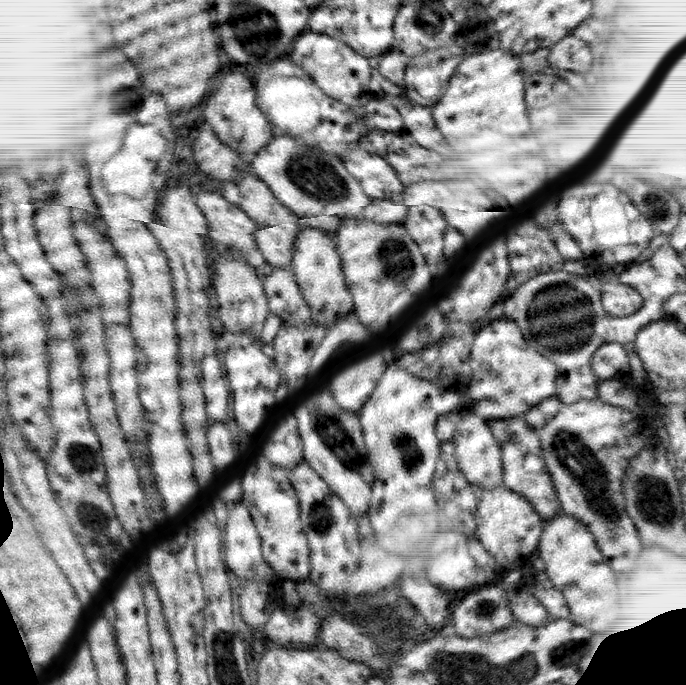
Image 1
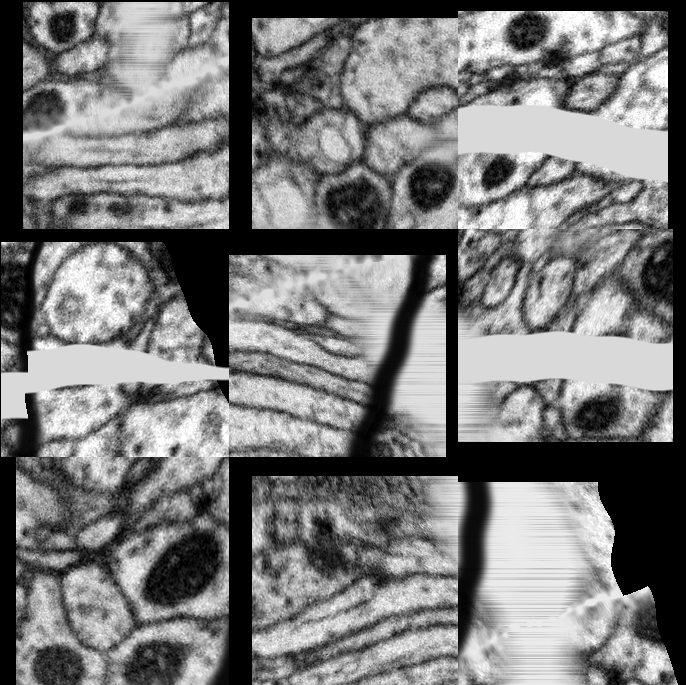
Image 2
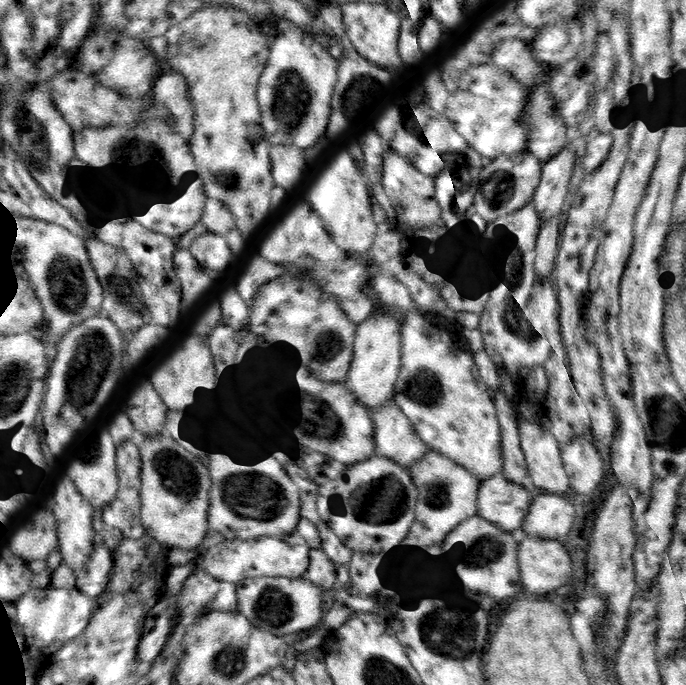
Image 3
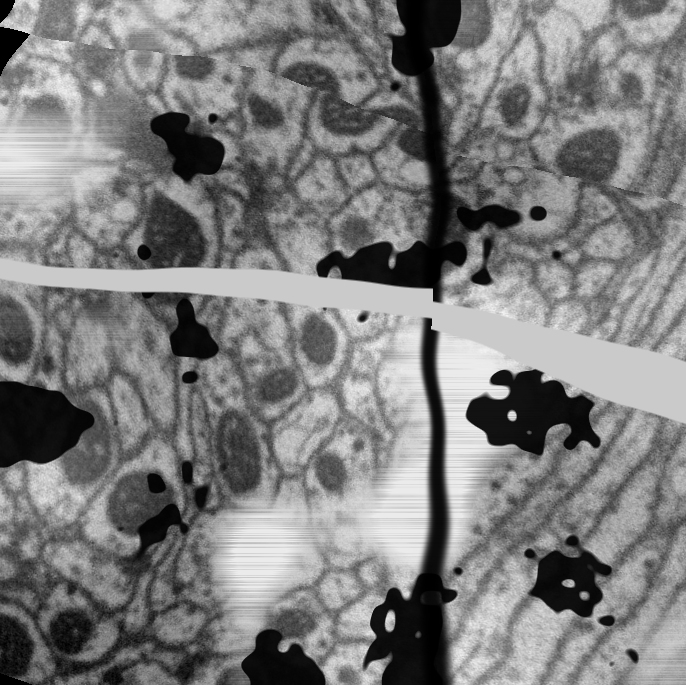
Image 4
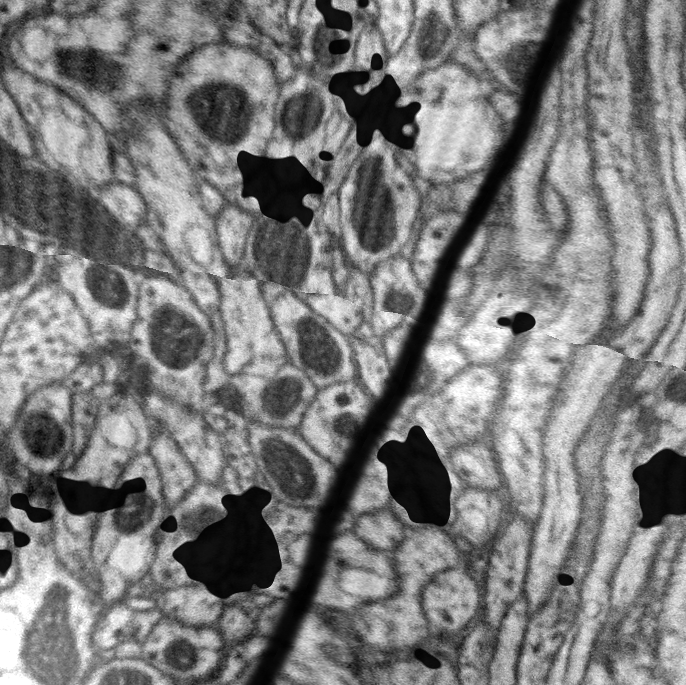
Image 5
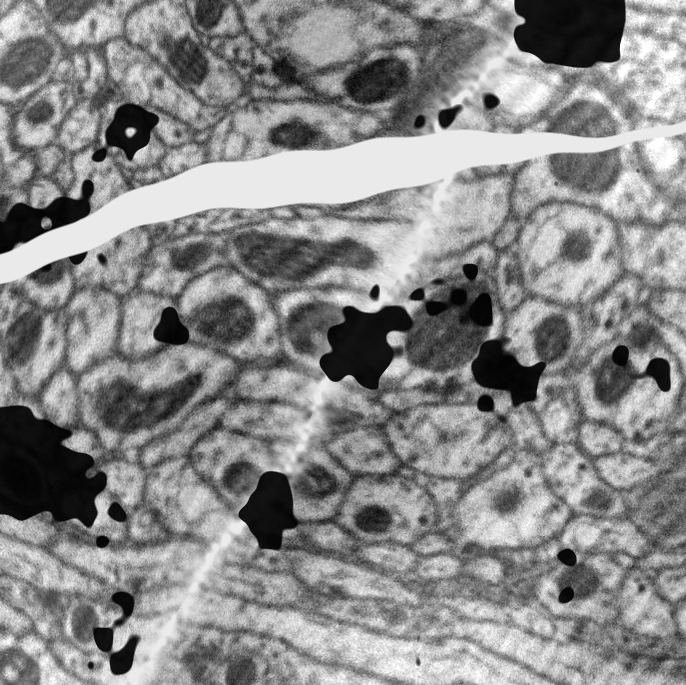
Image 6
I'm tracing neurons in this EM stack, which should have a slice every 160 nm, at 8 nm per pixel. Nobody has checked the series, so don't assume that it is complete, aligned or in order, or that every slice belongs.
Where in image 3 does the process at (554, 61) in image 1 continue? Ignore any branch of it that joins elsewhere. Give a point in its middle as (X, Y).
(125, 513)

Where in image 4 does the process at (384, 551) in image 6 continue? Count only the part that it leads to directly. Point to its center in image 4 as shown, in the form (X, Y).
(566, 325)

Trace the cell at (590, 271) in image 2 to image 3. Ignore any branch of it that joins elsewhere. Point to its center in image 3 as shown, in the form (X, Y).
(171, 89)

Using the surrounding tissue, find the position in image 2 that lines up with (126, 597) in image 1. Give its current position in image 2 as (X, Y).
(316, 659)

